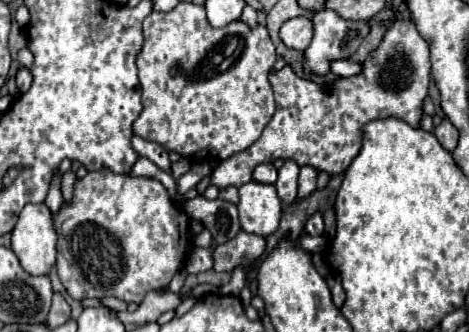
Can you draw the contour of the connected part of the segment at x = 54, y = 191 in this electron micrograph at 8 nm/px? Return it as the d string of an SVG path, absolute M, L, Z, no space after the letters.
M54 171L52 175L52 183L50 183L50 191L48 191L48 197L46 197L46 205L52 209L52 211L58 211L60 205L62 205L62 191L60 191L60 181L62 181L62 173L60 171Z

